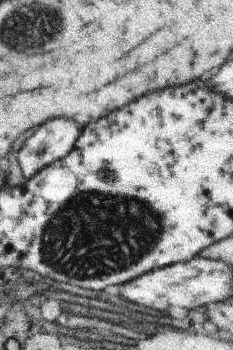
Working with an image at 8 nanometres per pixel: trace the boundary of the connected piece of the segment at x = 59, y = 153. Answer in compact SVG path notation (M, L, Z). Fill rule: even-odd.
M49 119L32 127L33 133L17 152L18 165L25 178L67 155L80 130L71 119Z

